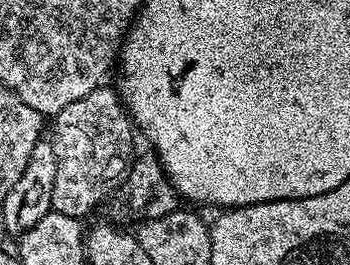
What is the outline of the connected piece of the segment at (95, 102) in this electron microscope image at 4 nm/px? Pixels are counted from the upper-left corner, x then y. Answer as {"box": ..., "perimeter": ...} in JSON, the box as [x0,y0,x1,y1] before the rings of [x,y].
{"box":[51,85,137,220],"perimeter":[[[110,85],[93,89],[93,93],[85,93],[81,101],[65,105],[65,109],[54,116],[53,123],[57,177],[53,177],[51,209],[52,212],[82,220],[83,215],[89,214],[106,195],[114,191],[116,194],[137,151],[136,132],[116,88]]]}

